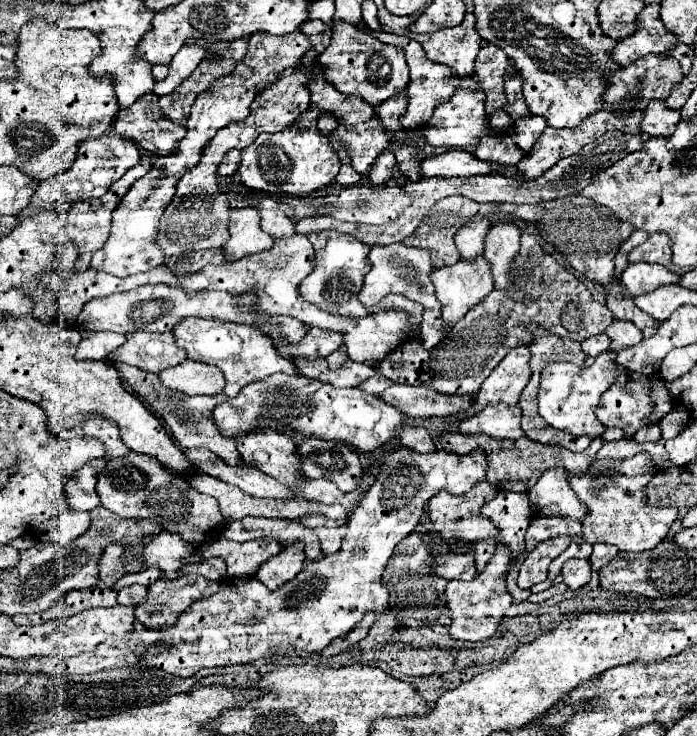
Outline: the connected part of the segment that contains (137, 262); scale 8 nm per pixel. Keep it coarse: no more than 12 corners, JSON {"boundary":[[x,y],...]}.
{"boundary":[[302,31],[256,33],[230,75],[196,97],[188,133],[112,215],[92,269],[164,265],[158,223],[216,131],[308,49]]}

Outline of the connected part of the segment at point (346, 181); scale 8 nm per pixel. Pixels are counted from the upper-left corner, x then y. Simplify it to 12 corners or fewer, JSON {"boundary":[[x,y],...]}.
{"boundary":[[347,150],[338,156],[342,167],[335,182],[344,187],[356,185],[361,174],[352,168]]}

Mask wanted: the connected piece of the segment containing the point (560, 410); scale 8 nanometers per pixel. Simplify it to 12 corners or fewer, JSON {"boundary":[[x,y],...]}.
{"boundary":[[614,351],[594,365],[542,371],[540,415],[554,429],[602,437],[600,395],[624,369]]}

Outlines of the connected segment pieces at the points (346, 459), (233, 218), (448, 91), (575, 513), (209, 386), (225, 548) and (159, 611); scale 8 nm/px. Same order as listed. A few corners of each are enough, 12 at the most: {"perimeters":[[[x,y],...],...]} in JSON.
{"perimeters":[[[310,437],[298,445],[300,473],[340,491],[358,487],[358,453],[340,441]],[[252,207],[232,209],[228,261],[268,251],[274,239],[260,229]],[[378,33],[406,53],[410,67],[404,129],[428,123],[458,87],[477,90],[472,77],[454,77],[448,65],[432,63],[418,41]],[[564,467],[542,473],[528,491],[534,517],[588,515]],[[186,359],[160,383],[186,395],[218,395],[218,367]],[[274,539],[200,545],[202,559],[222,557],[228,577],[252,575],[282,547]],[[180,575],[154,581],[136,605],[148,629],[170,627],[221,583]]]}

